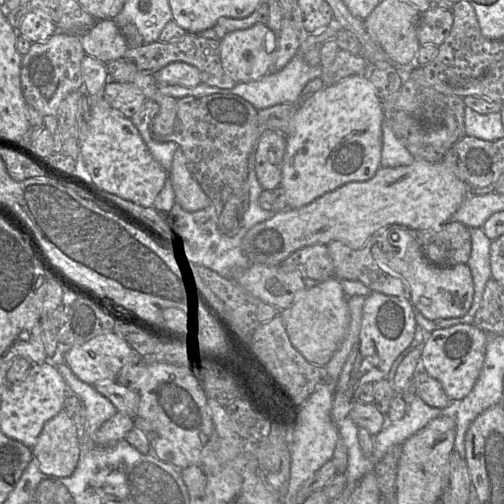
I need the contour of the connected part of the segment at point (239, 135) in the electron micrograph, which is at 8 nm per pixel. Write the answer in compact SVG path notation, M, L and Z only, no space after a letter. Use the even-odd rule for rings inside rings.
M210 94L202 97L186 96L177 99L177 114L173 132L169 135L158 137L155 136L155 134L151 131L151 136L154 139L163 142L175 142L182 150L183 154L185 155L187 167L190 173L202 187L203 191L207 194L211 201L211 204L214 205L216 213L218 215L218 229L220 233L226 237L233 237L238 233L238 231L242 227L244 214L249 206L248 157L259 140L257 112L258 110L252 104L234 94Z

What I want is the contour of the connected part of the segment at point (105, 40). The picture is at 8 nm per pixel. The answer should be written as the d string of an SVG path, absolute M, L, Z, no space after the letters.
M98 20L80 42L86 55L107 64L122 59L129 46L113 20Z

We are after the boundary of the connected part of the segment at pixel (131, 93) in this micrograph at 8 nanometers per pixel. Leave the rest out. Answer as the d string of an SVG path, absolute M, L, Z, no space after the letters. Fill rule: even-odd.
M108 81L104 89L104 99L113 109L130 119L143 106L147 97L134 86Z

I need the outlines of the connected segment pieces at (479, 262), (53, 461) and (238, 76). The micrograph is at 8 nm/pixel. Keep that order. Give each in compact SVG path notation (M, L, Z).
M470 228L472 251L468 260L474 282L474 297L471 308L462 317L434 320L436 328L448 328L457 324L473 324L486 283L492 278L490 265L491 240L485 235L482 228Z
M61 410L44 424L31 451L45 475L59 478L72 475L80 455L80 441L73 420Z
M256 24L248 29L227 33L220 40L220 59L224 71L237 82L248 83L267 75L277 57L275 34L265 24Z

